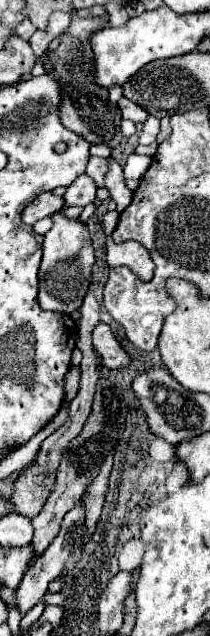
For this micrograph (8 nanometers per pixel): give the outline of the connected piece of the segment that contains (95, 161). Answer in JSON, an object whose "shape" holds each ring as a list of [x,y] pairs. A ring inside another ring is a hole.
{"shape":[[[91,156],[85,174],[89,174],[89,176],[95,180],[97,186],[103,186],[105,172],[107,172],[107,160],[105,160],[105,158],[97,158],[97,156]]]}

